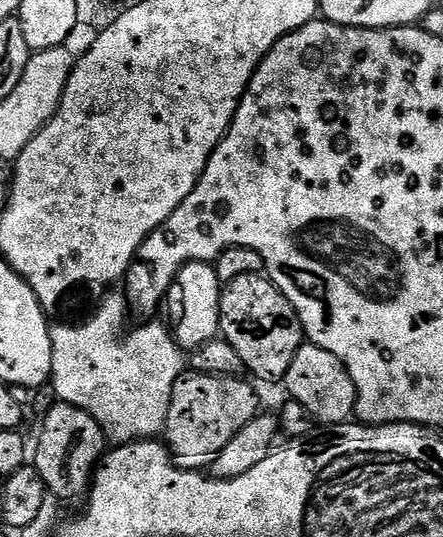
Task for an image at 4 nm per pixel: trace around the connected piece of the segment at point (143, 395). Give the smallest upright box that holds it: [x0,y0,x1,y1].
[50,293,186,445]

